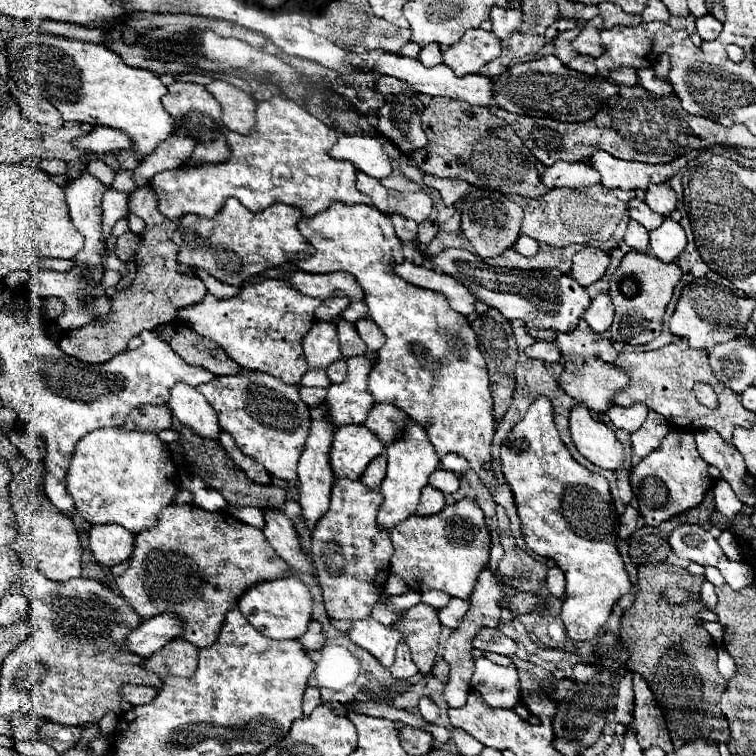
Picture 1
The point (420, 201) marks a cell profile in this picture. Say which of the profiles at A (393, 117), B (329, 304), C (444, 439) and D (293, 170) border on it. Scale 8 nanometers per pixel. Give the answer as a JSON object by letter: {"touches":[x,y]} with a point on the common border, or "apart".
{"A":"apart","B":"apart","C":{"touches":[378,209]},"D":{"touches":[360,190]}}

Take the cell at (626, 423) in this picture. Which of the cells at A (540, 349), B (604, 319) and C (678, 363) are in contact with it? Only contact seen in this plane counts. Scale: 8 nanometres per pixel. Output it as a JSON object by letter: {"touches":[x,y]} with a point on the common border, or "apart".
{"A":"apart","B":"apart","C":{"touches":[632,405]}}

